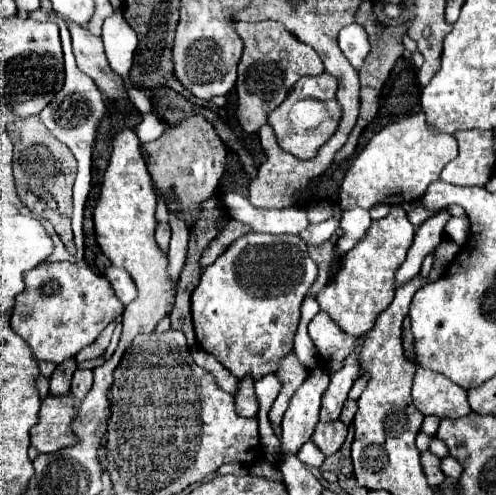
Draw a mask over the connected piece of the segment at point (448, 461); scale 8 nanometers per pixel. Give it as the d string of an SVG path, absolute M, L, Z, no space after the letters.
M445 457L445 459L441 461L441 471L443 471L447 477L459 479L461 473L463 473L463 465L461 465L459 459L455 459L455 457Z

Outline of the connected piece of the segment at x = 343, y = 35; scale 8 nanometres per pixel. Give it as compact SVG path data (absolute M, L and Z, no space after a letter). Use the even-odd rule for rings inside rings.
M351 23L345 29L339 31L339 47L343 51L343 55L349 59L349 63L359 69L363 65L363 59L369 53L369 41L367 41L367 33L361 25Z

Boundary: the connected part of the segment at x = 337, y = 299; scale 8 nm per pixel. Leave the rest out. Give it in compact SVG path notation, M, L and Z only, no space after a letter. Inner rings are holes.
M397 205L391 207L387 217L373 221L365 237L343 257L339 273L317 295L317 301L321 309L327 311L329 317L333 317L333 321L337 321L337 325L345 333L353 337L367 333L373 327L379 313L389 307L395 295L393 293L395 271L405 261L413 235L415 227L409 223L405 209Z

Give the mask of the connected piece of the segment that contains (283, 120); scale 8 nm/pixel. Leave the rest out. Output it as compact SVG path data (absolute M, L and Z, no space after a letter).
M329 73L301 77L289 91L287 99L269 113L269 125L275 131L279 147L301 159L313 157L313 153L317 153L317 149L335 133L337 123L340 121L341 109L336 99L336 92L337 79Z

